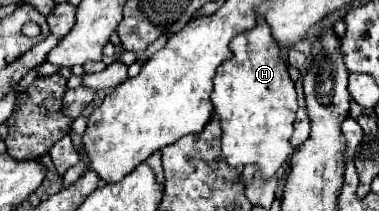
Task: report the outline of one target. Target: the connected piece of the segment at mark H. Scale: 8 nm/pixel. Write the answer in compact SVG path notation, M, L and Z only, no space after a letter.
M258 19L258 25L250 31L236 35L230 49L234 55L218 67L212 91L214 115L220 119L222 127L222 155L234 169L258 165L266 181L274 177L294 153L290 137L298 109L296 89L264 19Z

